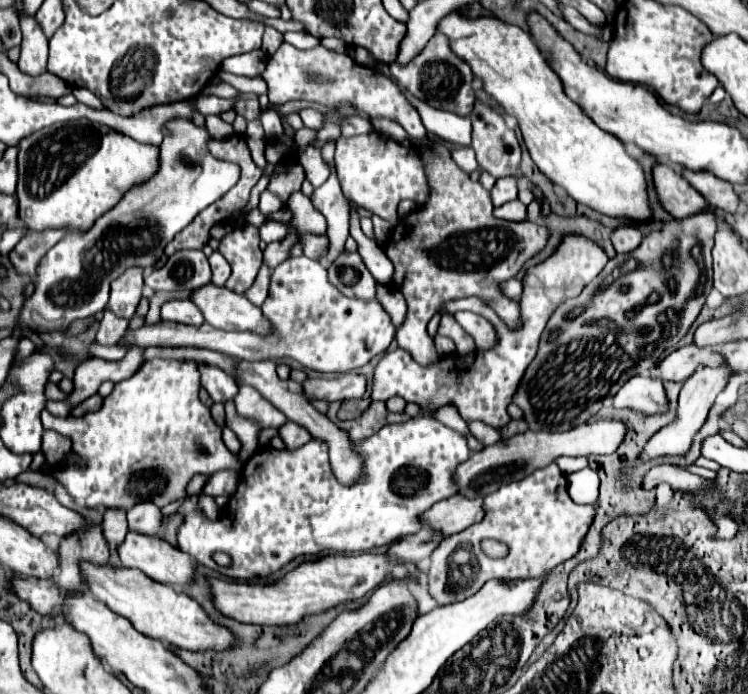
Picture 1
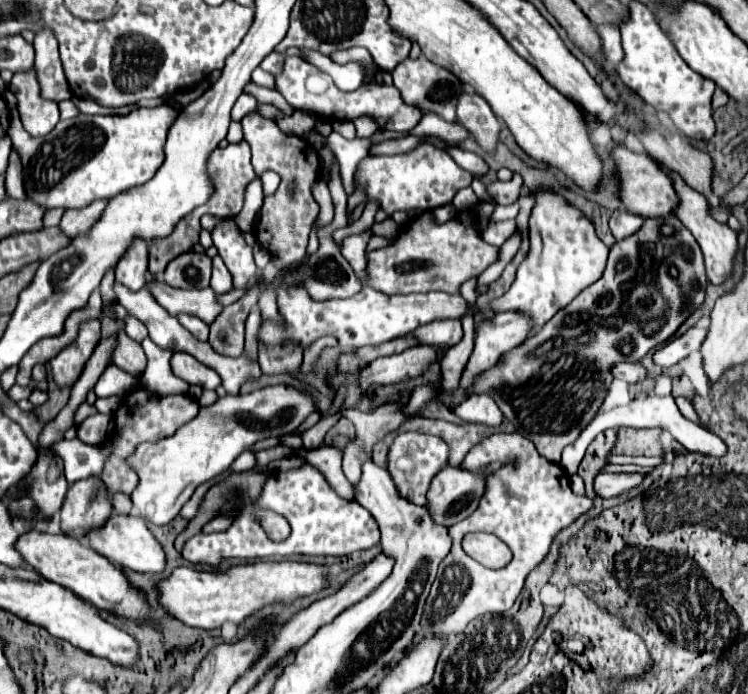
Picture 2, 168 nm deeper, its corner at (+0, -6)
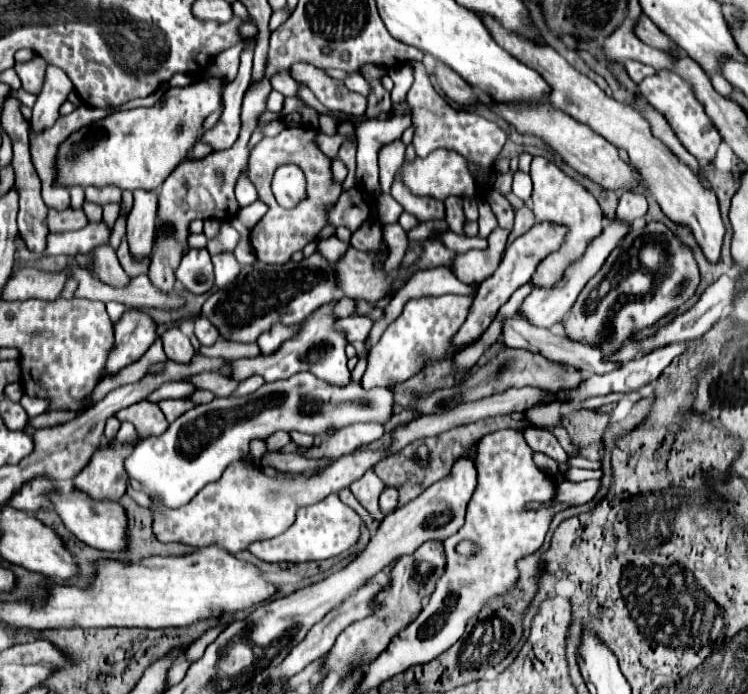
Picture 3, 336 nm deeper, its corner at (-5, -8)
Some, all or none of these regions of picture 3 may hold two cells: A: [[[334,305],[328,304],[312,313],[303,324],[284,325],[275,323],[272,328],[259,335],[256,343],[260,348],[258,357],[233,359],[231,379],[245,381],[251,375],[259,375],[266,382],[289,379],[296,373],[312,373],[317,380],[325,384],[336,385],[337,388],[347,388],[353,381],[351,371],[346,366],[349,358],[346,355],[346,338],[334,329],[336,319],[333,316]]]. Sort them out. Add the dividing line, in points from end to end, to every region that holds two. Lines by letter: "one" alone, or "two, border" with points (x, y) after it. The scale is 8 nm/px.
A: two, border (302, 324), (298, 331), (276, 350), (270, 354), (261, 354)

